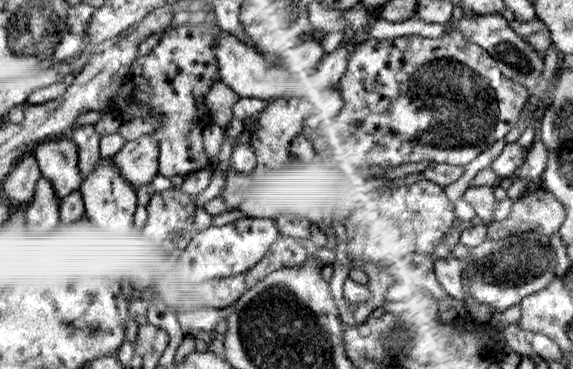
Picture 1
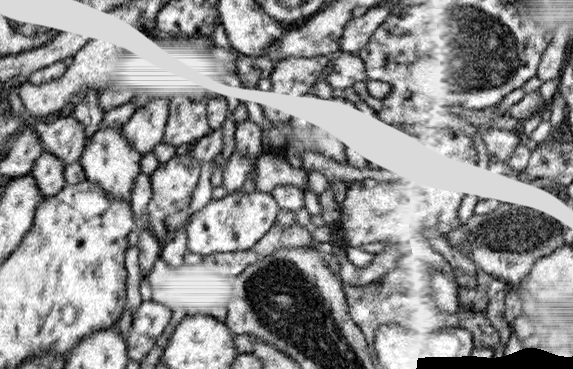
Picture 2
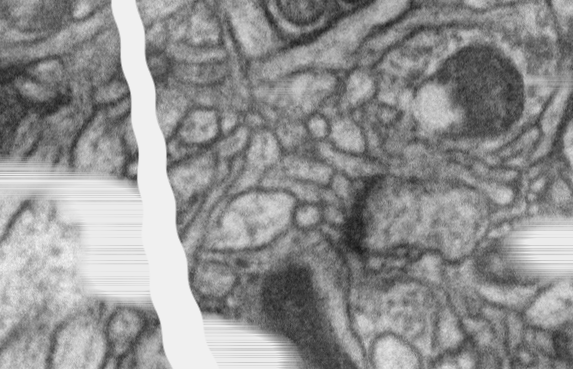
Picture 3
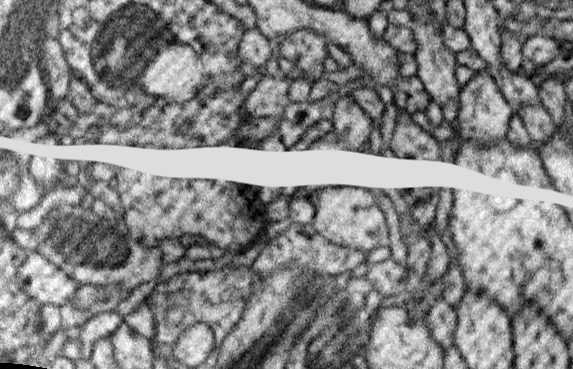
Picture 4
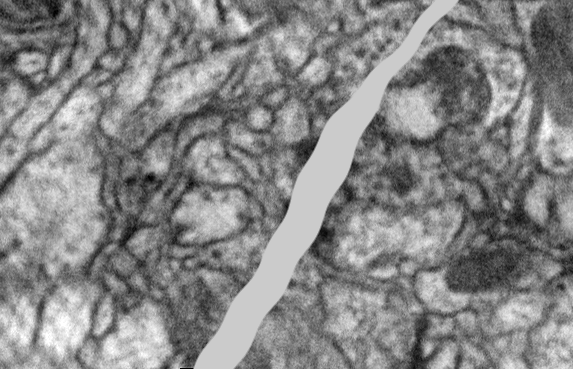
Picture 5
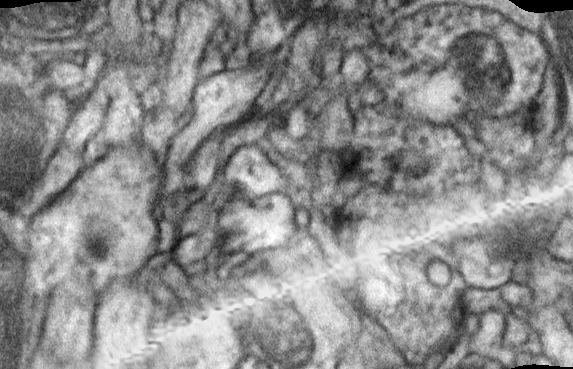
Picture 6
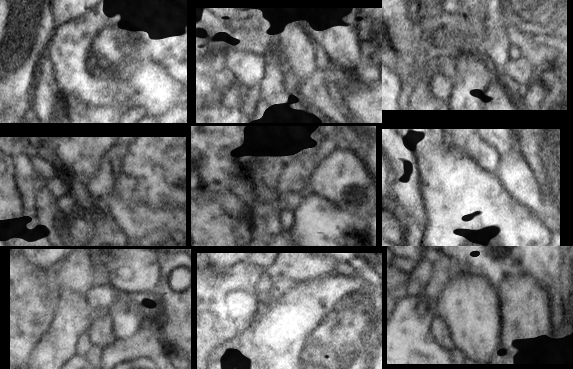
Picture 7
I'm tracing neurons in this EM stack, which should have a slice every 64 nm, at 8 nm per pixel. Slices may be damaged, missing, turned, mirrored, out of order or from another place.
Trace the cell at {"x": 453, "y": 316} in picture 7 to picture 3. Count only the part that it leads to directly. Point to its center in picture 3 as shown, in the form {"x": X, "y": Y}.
{"x": 80, "y": 349}

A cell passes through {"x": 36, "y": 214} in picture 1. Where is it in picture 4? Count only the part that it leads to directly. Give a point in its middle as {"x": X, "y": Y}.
{"x": 539, "y": 124}

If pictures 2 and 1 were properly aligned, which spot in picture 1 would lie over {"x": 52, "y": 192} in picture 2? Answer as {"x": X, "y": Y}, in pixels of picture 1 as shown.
{"x": 49, "y": 223}

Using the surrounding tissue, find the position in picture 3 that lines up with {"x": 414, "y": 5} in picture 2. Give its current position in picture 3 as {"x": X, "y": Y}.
{"x": 424, "y": 27}

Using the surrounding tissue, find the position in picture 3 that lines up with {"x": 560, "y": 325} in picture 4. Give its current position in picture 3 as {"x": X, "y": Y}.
{"x": 8, "y": 328}

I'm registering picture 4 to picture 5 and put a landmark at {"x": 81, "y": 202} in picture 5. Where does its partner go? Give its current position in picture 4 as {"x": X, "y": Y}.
{"x": 471, "y": 204}

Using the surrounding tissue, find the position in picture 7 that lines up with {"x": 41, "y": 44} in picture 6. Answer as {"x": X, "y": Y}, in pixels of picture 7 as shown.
{"x": 553, "y": 40}

